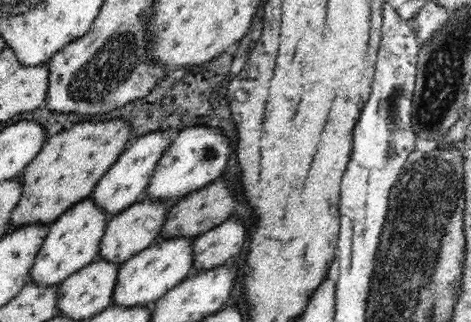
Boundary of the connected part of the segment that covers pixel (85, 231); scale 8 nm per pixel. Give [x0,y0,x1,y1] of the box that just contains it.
[33,195,110,285]

